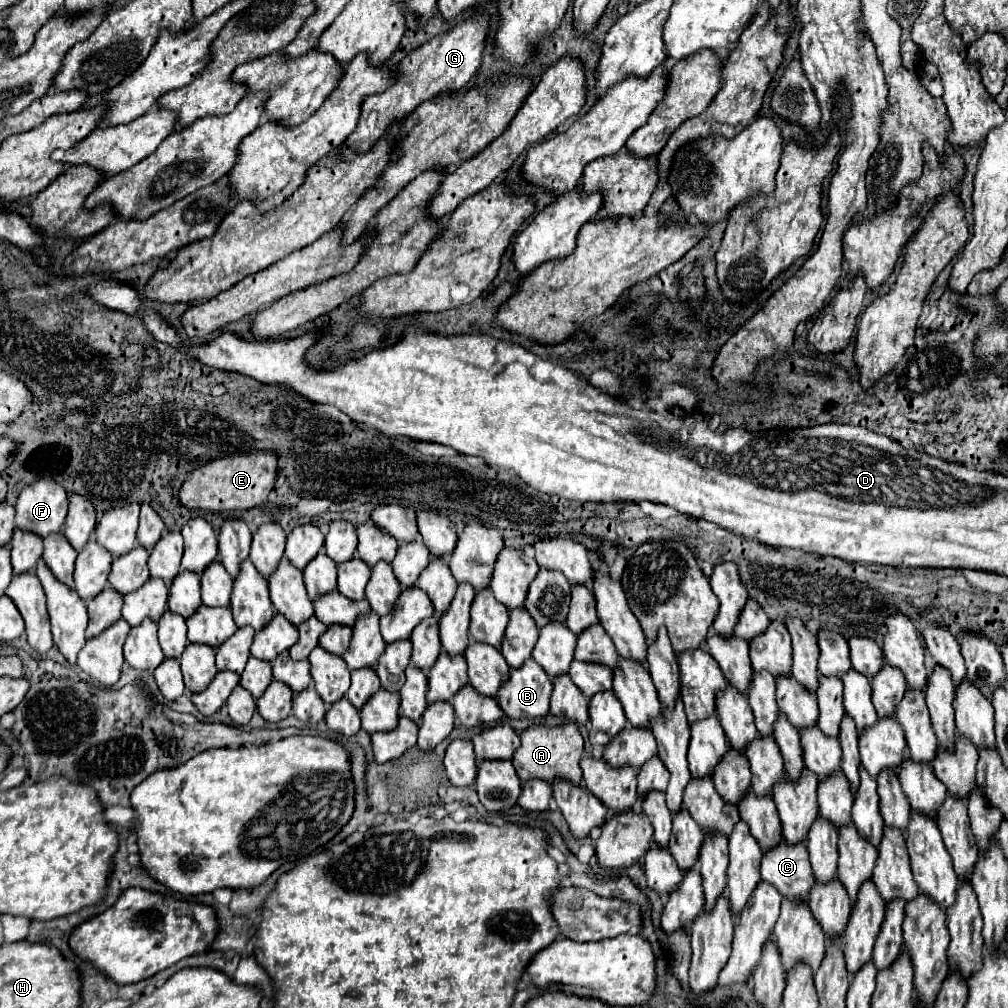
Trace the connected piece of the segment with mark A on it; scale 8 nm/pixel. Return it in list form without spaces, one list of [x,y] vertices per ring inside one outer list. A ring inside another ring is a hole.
[[[568,722],[562,726],[532,726],[522,732],[522,744],[516,750],[516,756],[512,758],[512,764],[518,772],[518,778],[522,782],[528,780],[544,780],[544,782],[554,782],[556,778],[564,778],[574,786],[582,784],[582,770],[580,770],[580,758],[584,756],[584,740],[582,734],[578,732],[578,726]]]

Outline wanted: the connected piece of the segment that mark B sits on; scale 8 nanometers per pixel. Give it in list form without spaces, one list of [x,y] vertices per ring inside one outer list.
[[[530,658],[528,662],[524,662],[524,666],[520,670],[512,670],[510,672],[510,680],[500,688],[498,694],[498,704],[504,710],[504,714],[512,720],[522,720],[522,718],[546,718],[550,712],[550,694],[552,694],[552,680],[548,678],[548,674],[544,674],[544,670],[540,670],[540,666]]]

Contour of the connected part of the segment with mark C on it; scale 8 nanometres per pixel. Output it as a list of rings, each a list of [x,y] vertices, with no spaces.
[[[780,842],[762,858],[762,880],[772,884],[784,898],[806,902],[814,888],[808,850],[804,844],[786,846]]]

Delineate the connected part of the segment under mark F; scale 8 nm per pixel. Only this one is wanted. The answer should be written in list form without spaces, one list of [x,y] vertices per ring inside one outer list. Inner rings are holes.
[[[40,480],[26,486],[16,502],[16,528],[46,538],[64,526],[68,496],[56,482]]]

